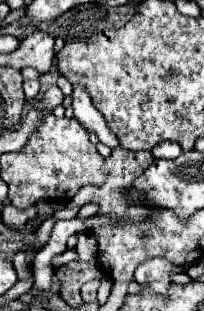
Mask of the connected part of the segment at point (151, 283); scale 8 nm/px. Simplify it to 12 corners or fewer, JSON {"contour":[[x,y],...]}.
{"contour":[[167,259],[141,263],[135,281],[155,295],[167,295],[173,273],[181,273]]}

